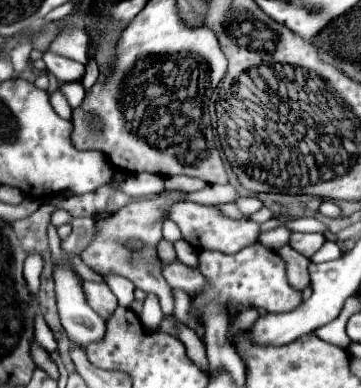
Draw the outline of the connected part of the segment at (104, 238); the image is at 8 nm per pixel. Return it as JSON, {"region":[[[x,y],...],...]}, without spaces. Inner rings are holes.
{"region":[[[170,193],[170,195],[156,195],[152,199],[140,199],[134,201],[126,207],[122,207],[120,211],[116,211],[114,215],[96,221],[96,233],[92,243],[86,247],[86,251],[80,255],[82,261],[98,271],[100,275],[122,275],[126,279],[130,279],[138,289],[146,291],[146,293],[156,293],[160,297],[160,307],[164,311],[166,317],[172,317],[172,309],[174,309],[174,299],[170,293],[170,287],[166,285],[164,277],[162,277],[162,263],[160,257],[156,253],[156,247],[162,239],[162,221],[166,219],[164,215],[164,207],[170,207],[172,203],[180,201],[180,193]],[[128,241],[142,241],[142,249],[130,249],[126,243]]]}

